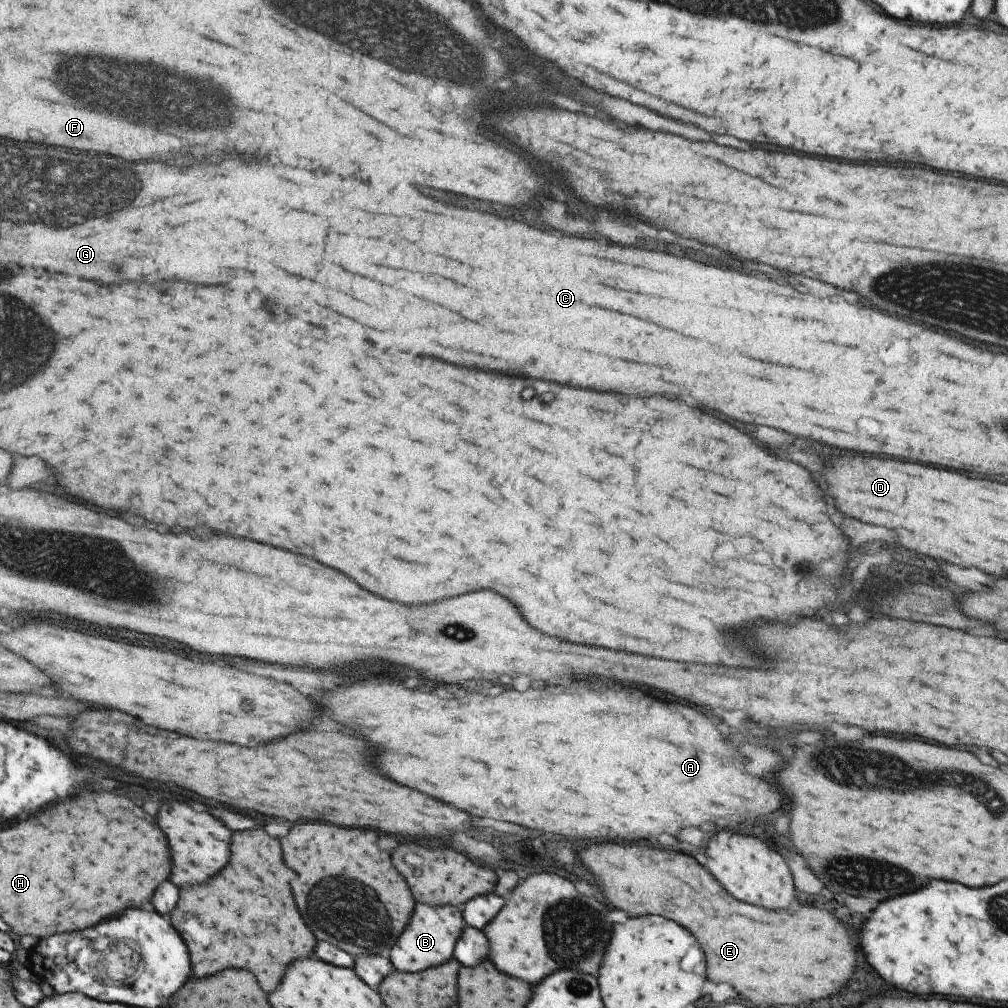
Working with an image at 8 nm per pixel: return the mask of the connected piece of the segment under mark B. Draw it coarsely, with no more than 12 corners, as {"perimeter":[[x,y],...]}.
{"perimeter":[[415,903],[385,956],[415,973],[452,958],[458,907]]}

